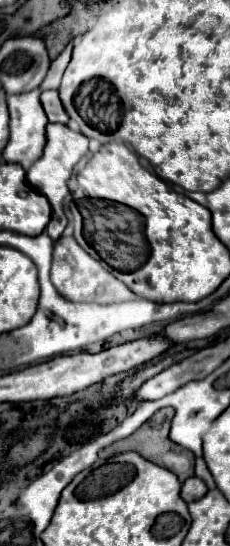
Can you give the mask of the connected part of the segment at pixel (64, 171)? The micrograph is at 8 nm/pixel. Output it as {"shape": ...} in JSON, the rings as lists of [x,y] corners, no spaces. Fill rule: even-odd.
{"shape":[[[50,123],[46,127],[46,147],[44,147],[44,153],[42,157],[28,169],[26,177],[28,177],[28,183],[38,191],[38,193],[44,193],[52,205],[52,221],[48,223],[46,227],[46,233],[56,241],[64,227],[66,227],[66,215],[64,215],[64,209],[62,209],[62,201],[64,197],[70,193],[68,191],[68,179],[72,175],[72,167],[84,157],[84,153],[88,151],[88,139],[78,133],[78,131],[72,131],[68,129],[66,125],[60,125],[60,123]]]}

